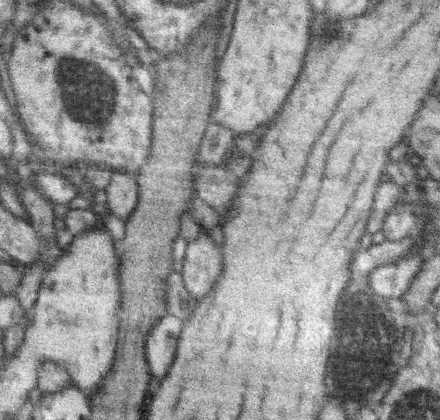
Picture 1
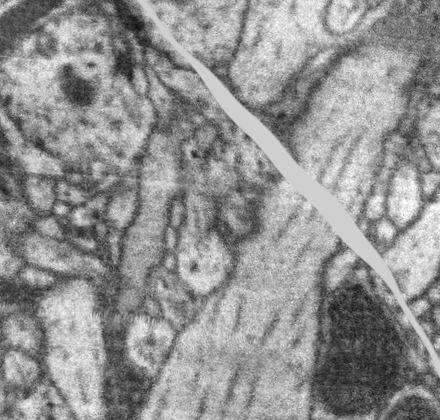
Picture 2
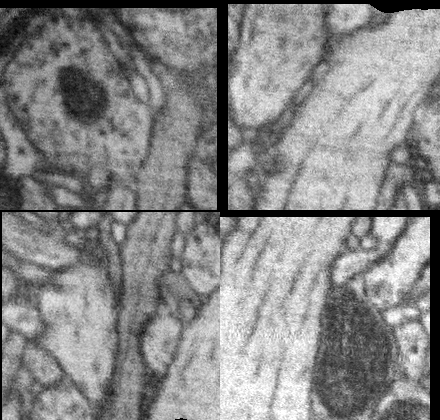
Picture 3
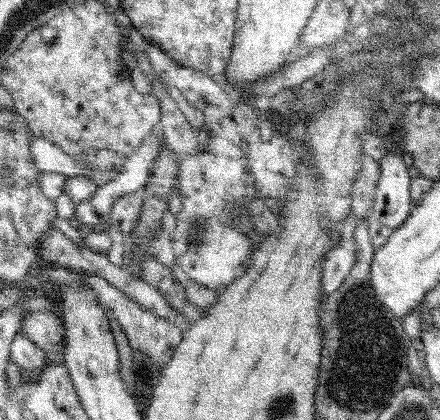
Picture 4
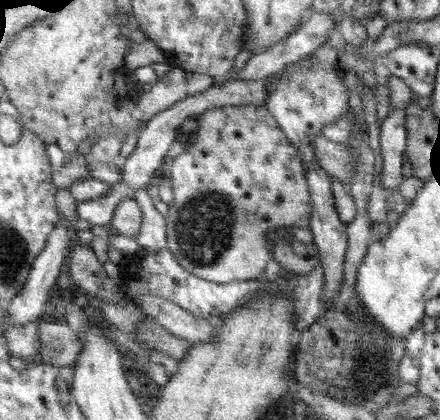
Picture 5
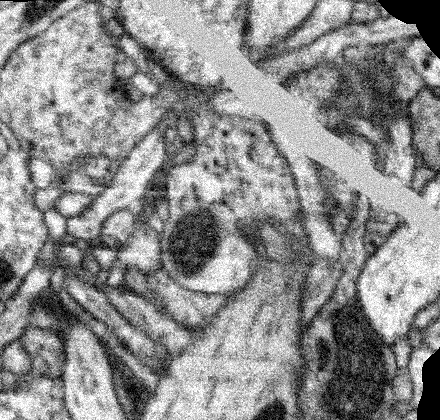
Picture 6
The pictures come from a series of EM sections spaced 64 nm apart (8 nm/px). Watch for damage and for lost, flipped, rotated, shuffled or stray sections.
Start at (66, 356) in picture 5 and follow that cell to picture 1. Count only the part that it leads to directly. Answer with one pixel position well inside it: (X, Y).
(7, 313)

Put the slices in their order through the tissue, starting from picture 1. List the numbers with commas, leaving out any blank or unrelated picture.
1, 3, 2, 4, 6, 5

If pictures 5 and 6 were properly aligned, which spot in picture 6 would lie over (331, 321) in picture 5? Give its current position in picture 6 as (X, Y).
(323, 333)

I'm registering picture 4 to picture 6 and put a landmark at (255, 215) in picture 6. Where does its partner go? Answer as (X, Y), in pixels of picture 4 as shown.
(261, 206)

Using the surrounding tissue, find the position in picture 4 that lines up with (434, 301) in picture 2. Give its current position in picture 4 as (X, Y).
(432, 302)

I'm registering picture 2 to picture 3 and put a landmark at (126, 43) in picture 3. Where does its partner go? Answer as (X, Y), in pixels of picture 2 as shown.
(127, 36)

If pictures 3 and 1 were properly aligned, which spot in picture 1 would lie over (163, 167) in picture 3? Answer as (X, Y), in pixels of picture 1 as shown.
(166, 159)

